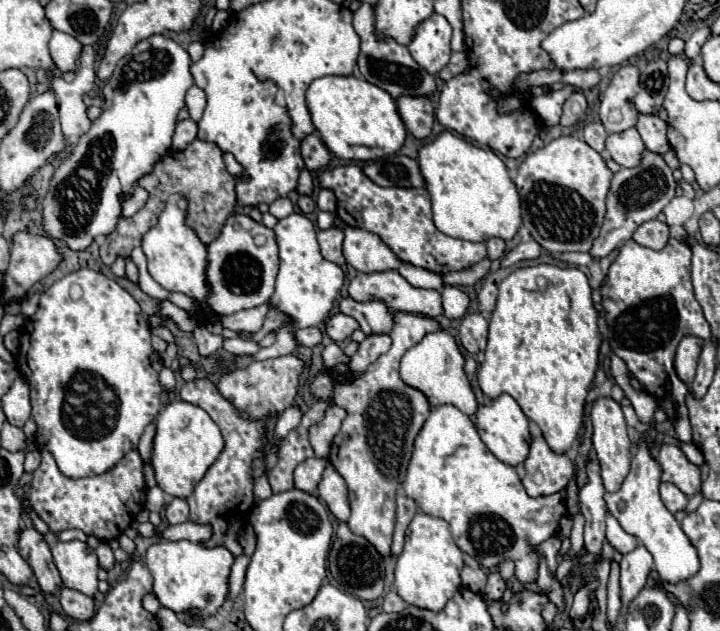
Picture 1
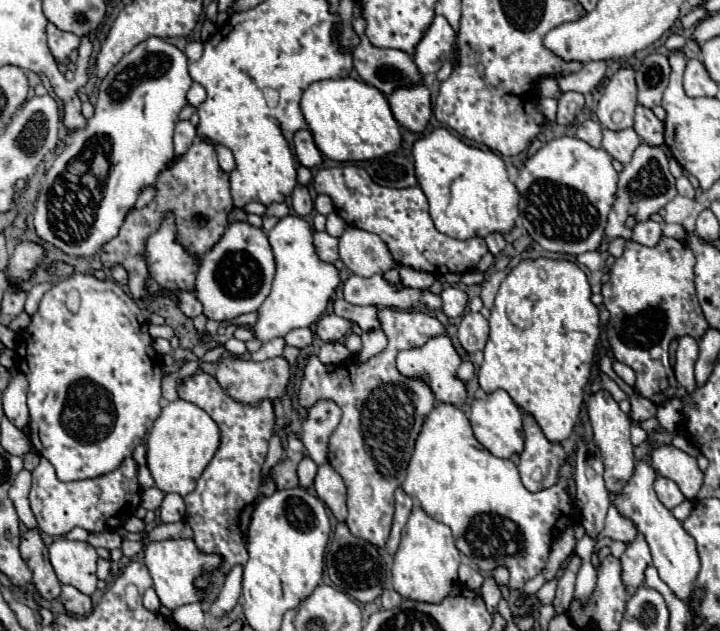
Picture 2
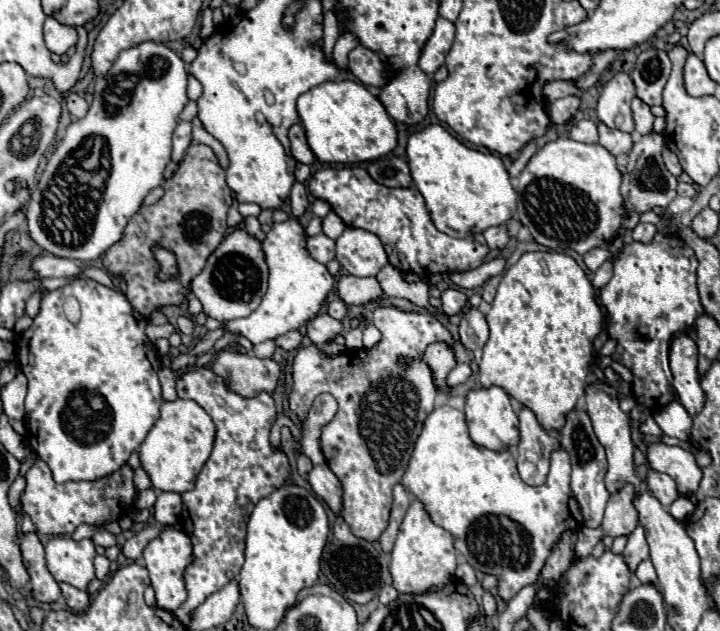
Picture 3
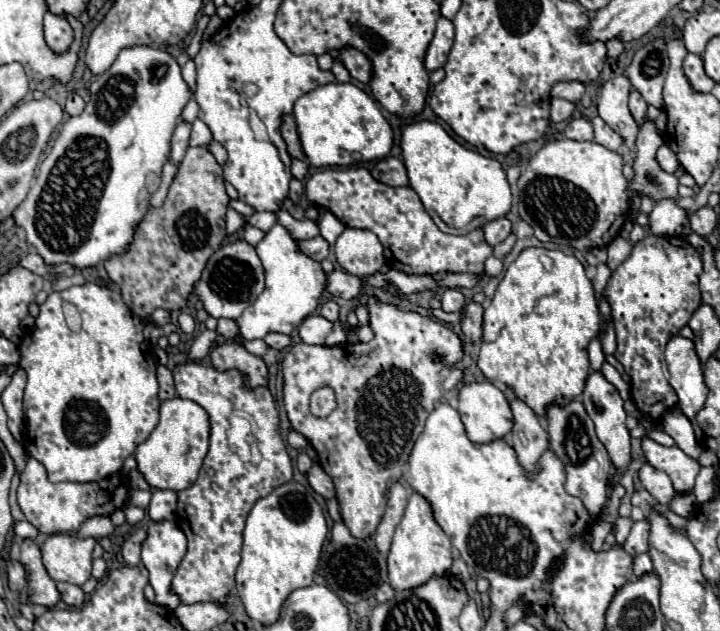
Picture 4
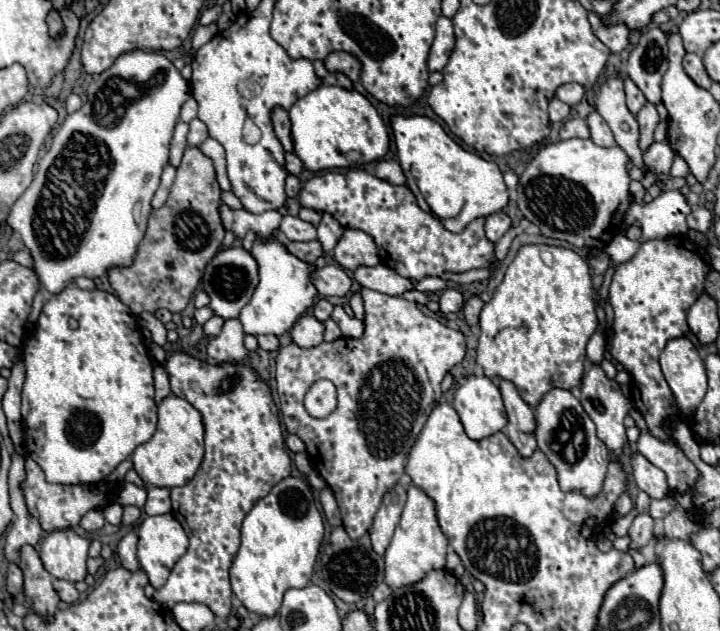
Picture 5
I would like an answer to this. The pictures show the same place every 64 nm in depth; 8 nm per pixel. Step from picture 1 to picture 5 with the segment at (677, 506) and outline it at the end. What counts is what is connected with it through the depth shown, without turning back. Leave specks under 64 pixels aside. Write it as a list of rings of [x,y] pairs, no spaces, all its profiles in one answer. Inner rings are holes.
[[[630,454],[630,464],[636,486],[644,490],[650,498],[664,498],[670,492],[666,474],[660,468],[652,466],[642,454]]]

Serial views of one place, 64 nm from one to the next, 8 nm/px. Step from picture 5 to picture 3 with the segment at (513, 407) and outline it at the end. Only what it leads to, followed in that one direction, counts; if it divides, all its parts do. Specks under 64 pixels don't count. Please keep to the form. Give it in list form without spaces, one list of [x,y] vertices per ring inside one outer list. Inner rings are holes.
[[[522,406],[518,410],[518,420],[520,420],[518,424],[520,438],[516,444],[518,472],[526,484],[536,486],[546,480],[550,452],[556,450],[560,444],[554,432],[548,432],[540,426],[530,408]]]

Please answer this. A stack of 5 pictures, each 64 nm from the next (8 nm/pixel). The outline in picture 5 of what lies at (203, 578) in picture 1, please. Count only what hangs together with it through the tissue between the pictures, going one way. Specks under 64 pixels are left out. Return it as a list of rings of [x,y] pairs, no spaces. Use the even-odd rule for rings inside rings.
[[[172,514],[146,516],[138,526],[138,562],[154,588],[164,586],[172,564],[186,552],[186,532]]]

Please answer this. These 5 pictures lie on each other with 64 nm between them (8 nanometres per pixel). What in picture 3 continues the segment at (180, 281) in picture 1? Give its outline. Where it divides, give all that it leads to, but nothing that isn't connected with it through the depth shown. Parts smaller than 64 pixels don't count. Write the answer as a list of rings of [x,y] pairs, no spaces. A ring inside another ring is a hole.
[[[156,246],[154,254],[156,254],[156,260],[160,262],[160,272],[158,272],[160,278],[168,278],[168,276],[176,274],[176,258],[172,256],[172,252]]]

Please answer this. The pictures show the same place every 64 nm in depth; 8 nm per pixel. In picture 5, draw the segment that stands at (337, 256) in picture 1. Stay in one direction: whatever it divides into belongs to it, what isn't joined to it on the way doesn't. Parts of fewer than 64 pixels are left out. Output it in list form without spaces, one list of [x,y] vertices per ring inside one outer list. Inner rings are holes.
[[[284,240],[284,246],[290,254],[294,254],[296,258],[300,258],[302,262],[308,262],[308,264],[314,264],[314,260],[324,254],[318,240],[312,240],[312,242],[288,242],[288,240]]]

